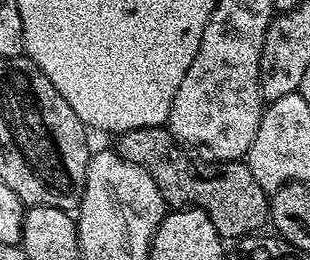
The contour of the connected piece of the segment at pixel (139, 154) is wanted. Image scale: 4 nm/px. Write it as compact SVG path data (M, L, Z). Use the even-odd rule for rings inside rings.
M168 127L136 128L116 137L115 150L127 162L135 162L159 186L159 194L166 205L178 208L198 208L211 218L222 241L236 242L242 236L257 234L269 220L269 196L255 182L248 163L222 160L217 163L192 160L186 149L174 140Z

